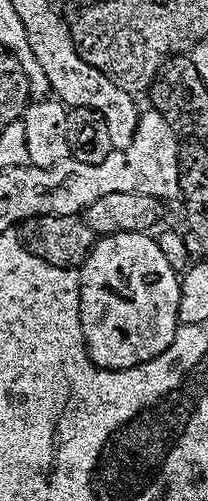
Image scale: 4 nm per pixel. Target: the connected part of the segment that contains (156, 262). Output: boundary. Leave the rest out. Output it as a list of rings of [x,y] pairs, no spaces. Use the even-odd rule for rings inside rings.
[[[116,231],[108,233],[108,236],[101,238],[88,256],[87,262],[82,267],[84,298],[83,304],[86,306],[87,316],[92,317],[91,322],[100,331],[116,331],[116,356],[119,357],[121,364],[135,365],[138,363],[148,363],[151,359],[156,359],[164,354],[166,349],[175,342],[180,327],[180,300],[182,298],[182,277],[176,274],[176,267],[168,260],[168,255],[159,242],[157,244],[150,236],[140,231]]]

